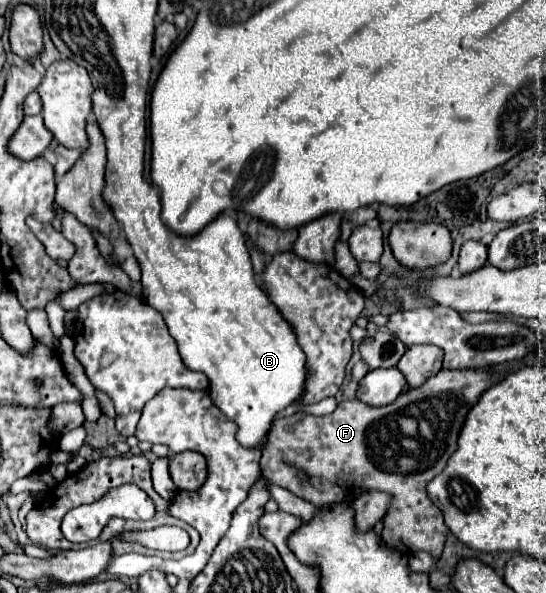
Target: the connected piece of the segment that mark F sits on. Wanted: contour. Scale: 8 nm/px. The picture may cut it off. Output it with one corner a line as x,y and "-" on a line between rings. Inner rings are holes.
440,371
386,407
370,407
354,399
338,403
328,415
296,413
278,419
262,449
262,475
316,507
333,504
340,485
346,491
376,489
388,493
392,501
382,519
386,545
396,549
398,543
408,553
428,551
436,567
448,527
444,525
442,511
430,503
426,483
444,469
456,449
456,437
470,407
498,379
488,371
-
404,417
414,417
410,419
416,421
414,435
404,433
-
298,471
304,471
306,477
298,477

